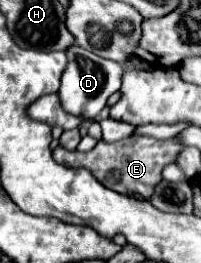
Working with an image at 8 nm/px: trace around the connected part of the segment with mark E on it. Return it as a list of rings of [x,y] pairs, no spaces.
[[[131,135],[115,143],[105,143],[99,141],[93,151],[81,153],[81,151],[67,151],[63,147],[57,147],[53,151],[53,159],[65,167],[85,167],[93,173],[93,177],[105,185],[107,189],[113,189],[123,195],[135,195],[143,199],[151,199],[155,185],[161,179],[161,169],[167,163],[173,163],[179,149],[183,145],[177,143],[175,139],[159,141],[153,137],[141,137],[141,135]]]

